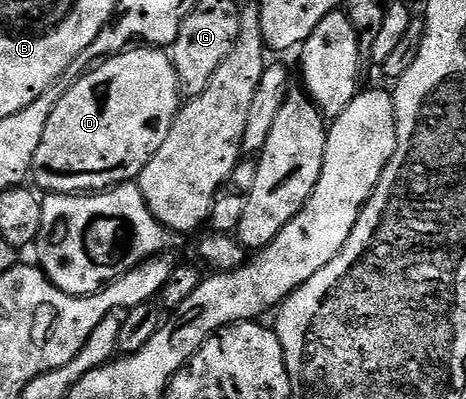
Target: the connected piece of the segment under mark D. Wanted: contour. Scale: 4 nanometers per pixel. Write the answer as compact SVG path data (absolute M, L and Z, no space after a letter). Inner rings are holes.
M135 44L121 51L120 54L113 54L109 58L102 59L98 64L92 65L86 74L82 74L63 93L57 108L53 108L53 116L49 116L49 124L45 124L45 136L41 136L41 145L37 147L37 156L31 165L33 182L34 178L36 182L34 185L47 194L82 194L84 192L102 192L121 182L135 182L139 173L145 168L145 164L149 164L149 160L153 160L157 148L161 148L161 144L165 144L165 136L169 136L169 128L175 122L175 117L179 115L180 105L181 95L177 72L171 63L171 55L166 49L146 44Z

